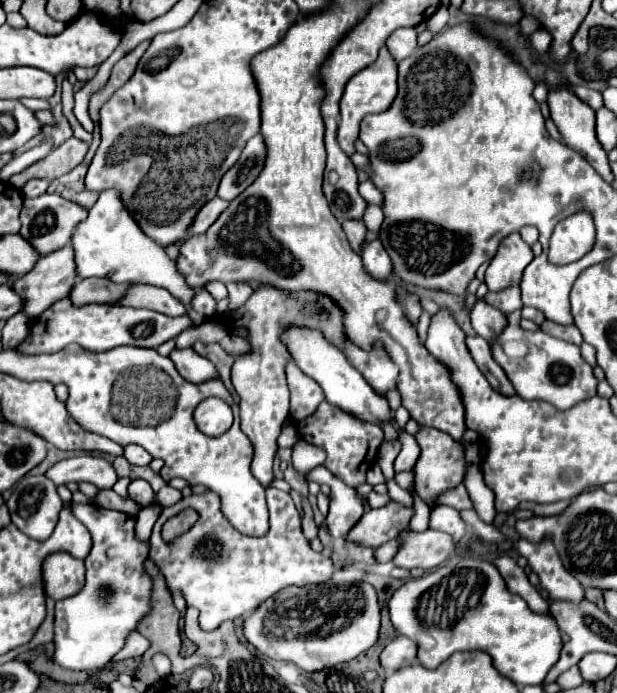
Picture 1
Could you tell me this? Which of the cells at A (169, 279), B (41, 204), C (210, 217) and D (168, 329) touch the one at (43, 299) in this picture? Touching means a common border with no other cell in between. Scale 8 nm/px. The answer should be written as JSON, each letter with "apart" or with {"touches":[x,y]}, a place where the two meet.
{"A":{"touches":[74,261]},"B":{"touches":[55,250]},"C":"apart","D":{"touches":[49,306]}}

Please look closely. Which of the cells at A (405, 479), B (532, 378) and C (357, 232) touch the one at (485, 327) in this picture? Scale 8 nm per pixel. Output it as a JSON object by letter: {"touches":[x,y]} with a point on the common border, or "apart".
{"A":"apart","B":{"touches":[503,330]},"C":"apart"}

